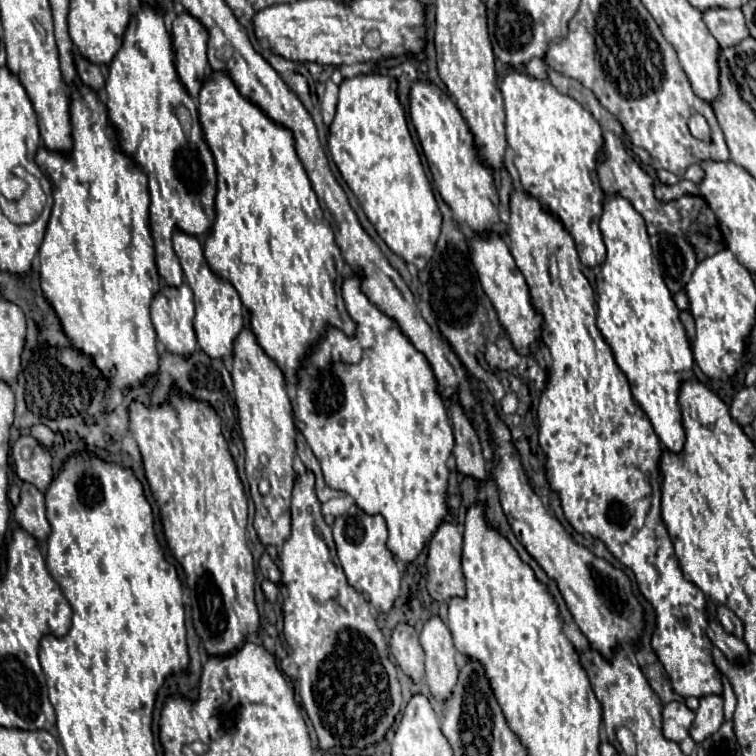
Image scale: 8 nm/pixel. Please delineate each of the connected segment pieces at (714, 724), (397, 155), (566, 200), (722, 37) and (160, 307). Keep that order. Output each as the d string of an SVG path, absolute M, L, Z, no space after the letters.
M722 695L700 697L700 707L696 709L696 719L690 727L690 735L694 741L704 741L706 737L720 729L720 725L724 723L722 705L724 705Z
M380 73L342 79L328 147L342 179L362 203L378 235L406 263L414 263L422 269L434 253L442 215L416 145L408 133L406 113L396 89L396 79Z
M510 73L500 83L500 91L504 97L504 111L506 111L506 139L508 145L514 149L514 165L520 173L520 183L524 191L528 191L532 197L538 197L544 209L554 213L562 225L568 229L568 233L574 237L580 261L586 267L598 267L606 259L606 247L602 241L602 233L598 229L598 221L602 215L602 203L604 193L600 189L596 165L598 165L598 153L604 147L602 127L592 117L590 111L586 111L578 101L574 101L568 95L562 95L556 91L556 87L550 81L534 79L526 73Z
M708 9L704 11L704 23L722 47L738 45L750 35L740 9Z
M182 283L180 287L164 285L150 303L150 315L160 343L178 355L196 351L194 321L194 301L190 287Z

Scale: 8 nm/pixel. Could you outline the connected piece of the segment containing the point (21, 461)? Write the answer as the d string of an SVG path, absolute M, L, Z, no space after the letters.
M22 435L12 445L12 459L16 467L16 475L36 485L40 491L46 491L52 481L52 455L46 447L42 447L34 437Z

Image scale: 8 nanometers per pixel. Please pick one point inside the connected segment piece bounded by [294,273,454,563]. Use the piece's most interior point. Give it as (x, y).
(372, 414)

